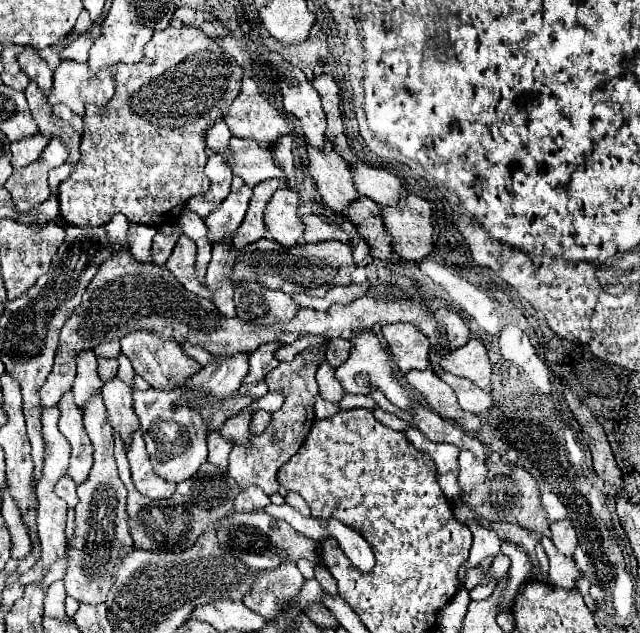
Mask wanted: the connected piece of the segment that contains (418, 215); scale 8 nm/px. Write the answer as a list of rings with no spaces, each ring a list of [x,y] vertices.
[[[405,193],[397,207],[383,207],[381,215],[385,219],[387,233],[393,237],[393,249],[395,249],[397,255],[401,255],[401,259],[419,263],[433,253],[433,249],[435,249],[435,229],[433,229],[431,201]]]

